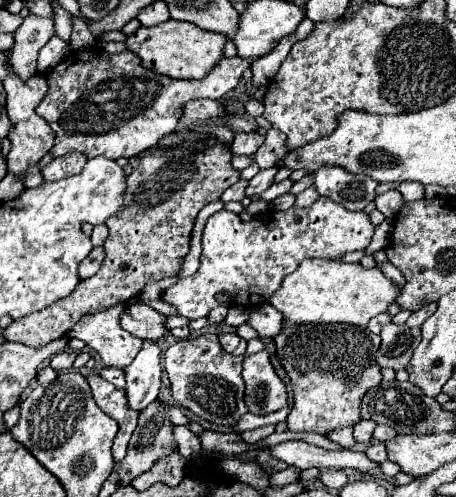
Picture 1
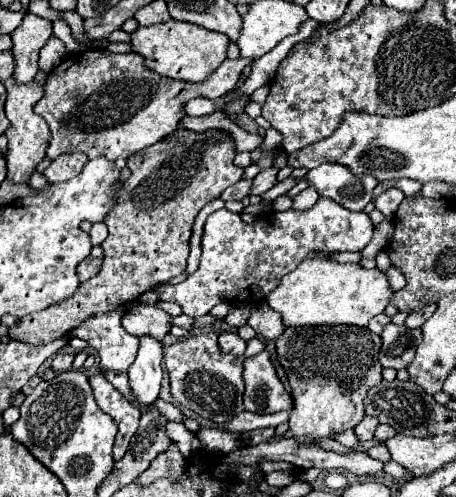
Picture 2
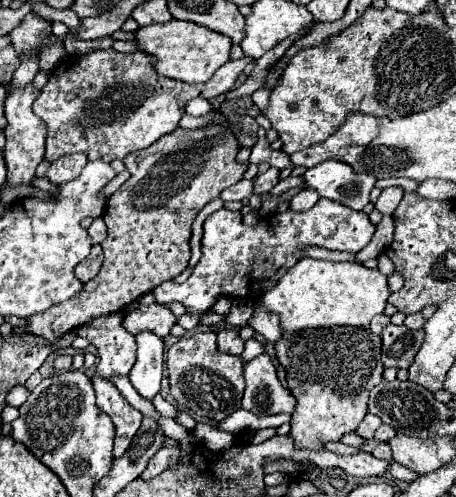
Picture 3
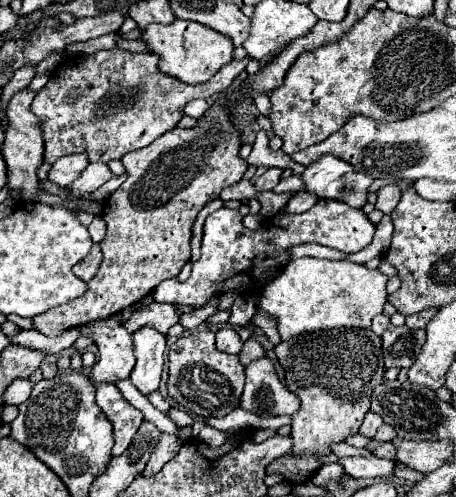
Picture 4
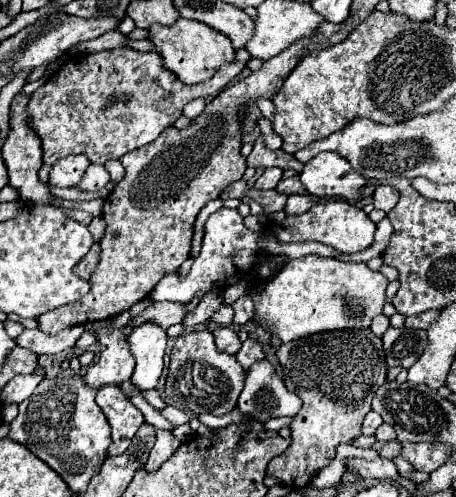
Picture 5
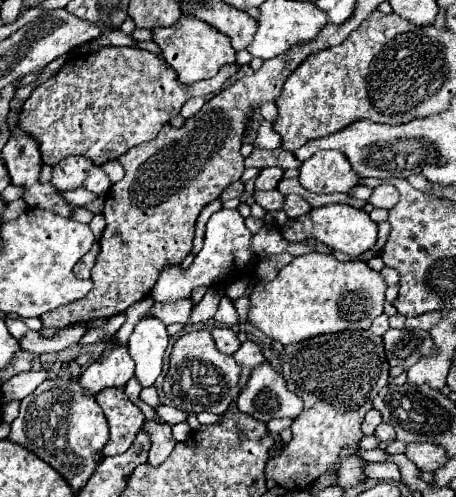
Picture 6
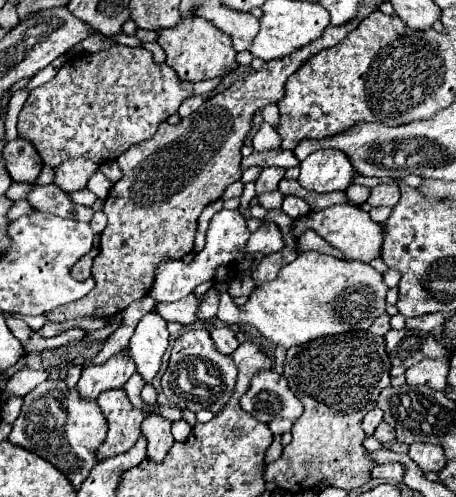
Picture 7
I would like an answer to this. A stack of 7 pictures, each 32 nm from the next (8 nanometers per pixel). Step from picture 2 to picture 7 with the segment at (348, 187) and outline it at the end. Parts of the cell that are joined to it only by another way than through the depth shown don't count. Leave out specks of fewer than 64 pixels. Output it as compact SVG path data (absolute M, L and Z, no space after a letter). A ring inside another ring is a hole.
M320 149L300 164L298 182L312 192L346 192L354 180L354 170L344 152Z

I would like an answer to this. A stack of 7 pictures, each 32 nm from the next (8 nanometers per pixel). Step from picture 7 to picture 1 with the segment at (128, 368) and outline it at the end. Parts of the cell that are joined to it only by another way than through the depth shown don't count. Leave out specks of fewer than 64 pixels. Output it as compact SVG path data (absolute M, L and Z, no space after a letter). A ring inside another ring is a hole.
M114 304L104 312L92 312L84 316L70 332L70 338L82 340L86 346L96 350L108 368L124 370L140 352L142 340L124 332L120 326L120 314L124 312L126 304Z

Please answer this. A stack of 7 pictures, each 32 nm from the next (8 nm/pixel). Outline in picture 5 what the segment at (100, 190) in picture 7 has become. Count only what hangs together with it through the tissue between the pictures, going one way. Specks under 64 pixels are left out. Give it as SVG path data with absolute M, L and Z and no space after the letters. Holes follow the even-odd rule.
M90 164L88 172L84 172L80 184L76 184L76 188L84 190L84 192L99 191L102 186L106 186L110 182L110 174L102 164Z

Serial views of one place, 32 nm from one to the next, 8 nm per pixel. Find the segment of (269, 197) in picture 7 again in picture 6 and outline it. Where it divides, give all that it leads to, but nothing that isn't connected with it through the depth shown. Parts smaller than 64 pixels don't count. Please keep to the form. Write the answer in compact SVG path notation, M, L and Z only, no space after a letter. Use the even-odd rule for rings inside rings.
M270 190L270 191L256 191L254 194L254 200L266 210L266 212L274 212L274 210L280 210L282 206L284 206L284 200L286 200L286 196L284 194L280 194L278 190Z

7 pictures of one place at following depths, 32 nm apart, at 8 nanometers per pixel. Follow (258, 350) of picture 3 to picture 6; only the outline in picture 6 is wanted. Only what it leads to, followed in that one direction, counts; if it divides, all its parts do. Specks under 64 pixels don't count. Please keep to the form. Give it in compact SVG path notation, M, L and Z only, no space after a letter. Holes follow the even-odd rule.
M246 340L246 342L240 346L240 350L234 354L234 360L242 366L240 386L246 384L246 380L248 380L248 376L250 376L250 372L254 370L256 364L264 364L264 362L266 362L266 358L264 358L262 352L260 352L260 346L258 346L256 342L252 342L252 340Z

